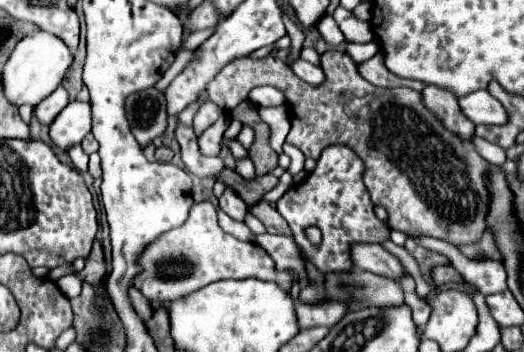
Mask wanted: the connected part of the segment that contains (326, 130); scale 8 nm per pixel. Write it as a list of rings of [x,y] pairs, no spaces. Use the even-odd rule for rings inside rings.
[[[332,49],[322,55],[322,69],[326,73],[326,83],[322,87],[310,87],[308,83],[300,81],[294,71],[280,63],[278,57],[268,55],[264,59],[250,59],[240,57],[230,61],[218,77],[208,83],[208,99],[214,101],[222,111],[232,111],[238,103],[248,99],[248,93],[260,85],[272,85],[286,95],[288,115],[292,121],[292,129],[286,137],[288,143],[298,147],[306,157],[316,159],[324,147],[342,143],[352,147],[360,159],[364,159],[366,175],[364,183],[372,195],[376,205],[388,209],[388,225],[396,231],[402,231],[410,237],[428,235],[452,245],[470,245],[480,241],[486,231],[486,215],[490,207],[490,191],[486,187],[490,163],[478,155],[472,141],[462,141],[458,135],[448,131],[442,121],[426,109],[422,103],[422,95],[412,89],[380,89],[366,79],[360,77],[356,61],[342,49]]]

